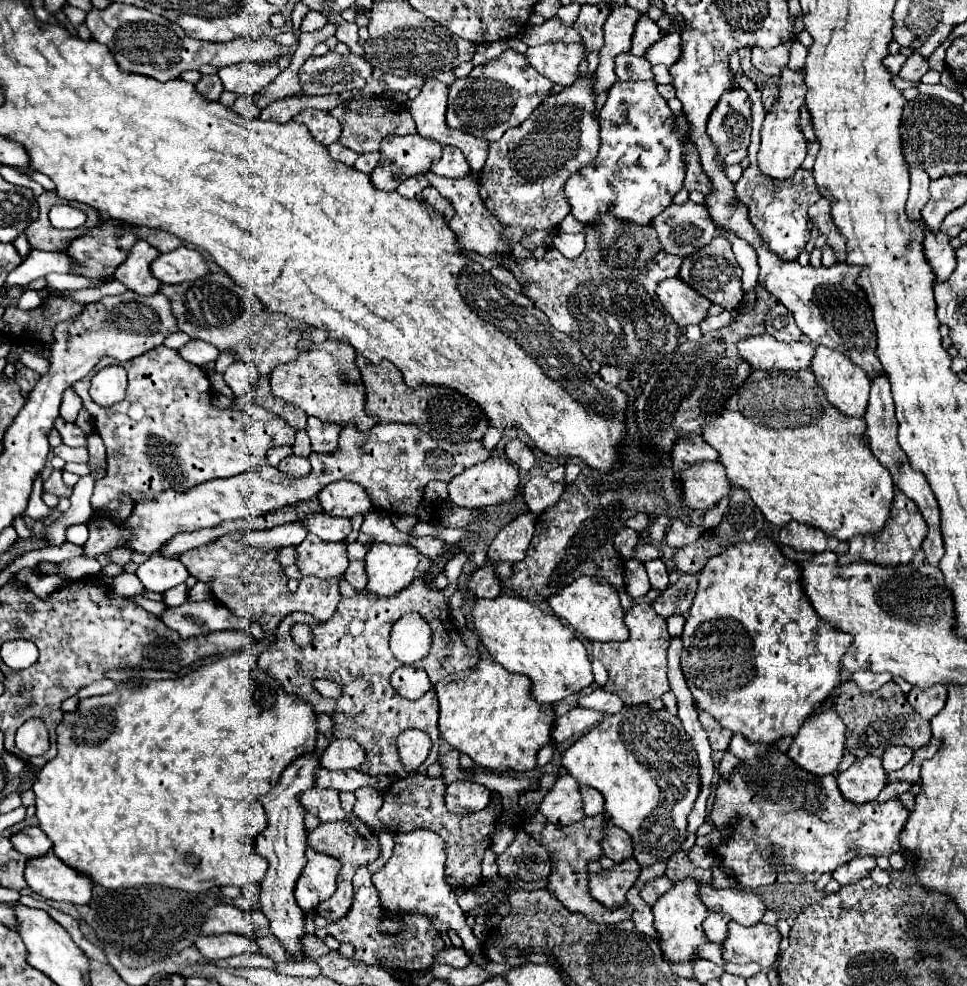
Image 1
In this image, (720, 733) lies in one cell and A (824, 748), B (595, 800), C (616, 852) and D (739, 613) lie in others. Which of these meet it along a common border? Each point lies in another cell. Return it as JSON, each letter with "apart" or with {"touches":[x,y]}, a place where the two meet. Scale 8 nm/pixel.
{"A":"apart","B":"apart","C":"apart","D":{"touches":[716,720]}}

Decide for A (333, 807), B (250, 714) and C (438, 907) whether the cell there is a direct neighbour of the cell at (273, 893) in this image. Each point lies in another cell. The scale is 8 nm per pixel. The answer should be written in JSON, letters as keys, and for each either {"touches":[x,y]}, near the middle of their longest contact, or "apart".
{"A":{"touches":[299,801]},"B":{"touches":[267,815]},"C":"apart"}

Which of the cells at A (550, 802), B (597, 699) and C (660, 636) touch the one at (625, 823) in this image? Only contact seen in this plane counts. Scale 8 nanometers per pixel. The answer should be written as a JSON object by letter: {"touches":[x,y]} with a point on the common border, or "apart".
{"A":{"touches":[573,778]},"B":{"touches":[615,713]},"C":{"touches":[635,705]}}

